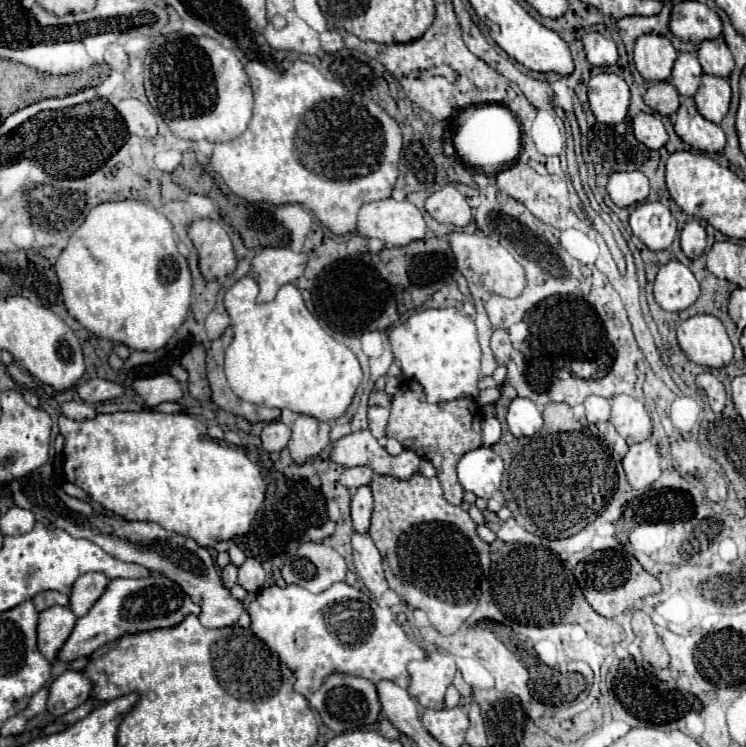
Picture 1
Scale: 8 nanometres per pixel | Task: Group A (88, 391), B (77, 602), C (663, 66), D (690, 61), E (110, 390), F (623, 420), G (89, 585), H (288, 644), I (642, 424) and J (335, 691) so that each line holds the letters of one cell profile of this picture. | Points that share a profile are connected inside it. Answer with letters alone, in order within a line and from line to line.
A E
B G
C
D
F I
H
J

